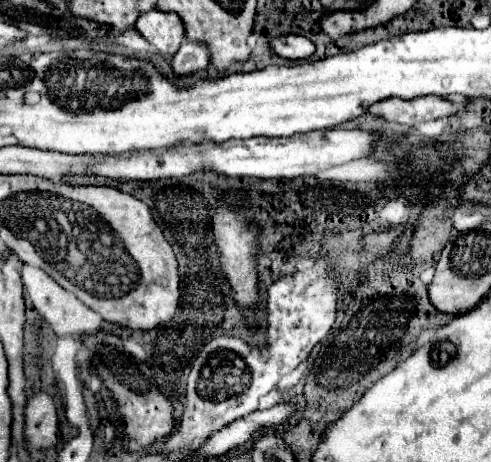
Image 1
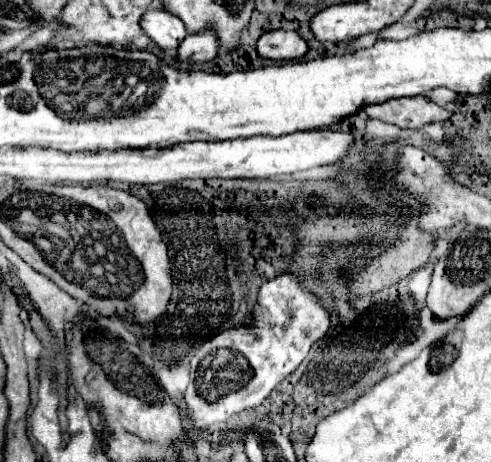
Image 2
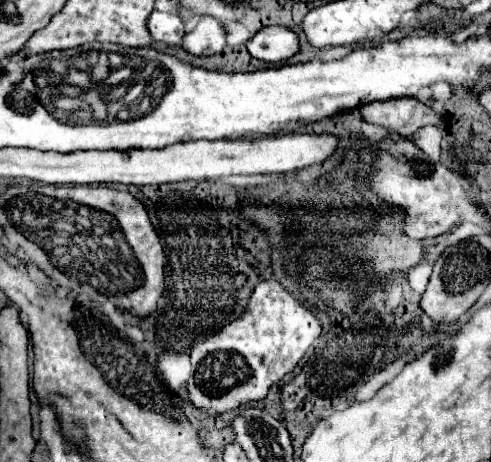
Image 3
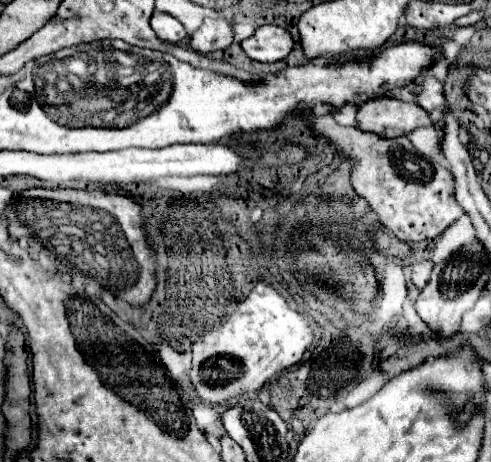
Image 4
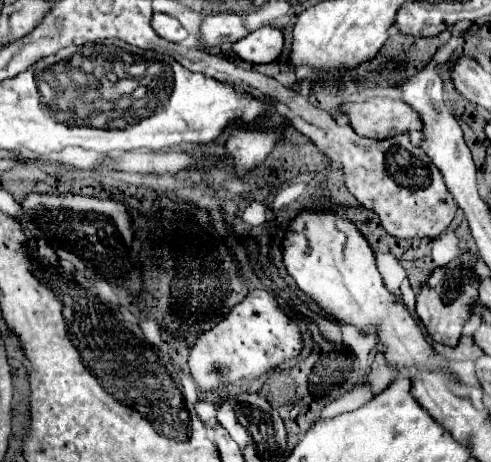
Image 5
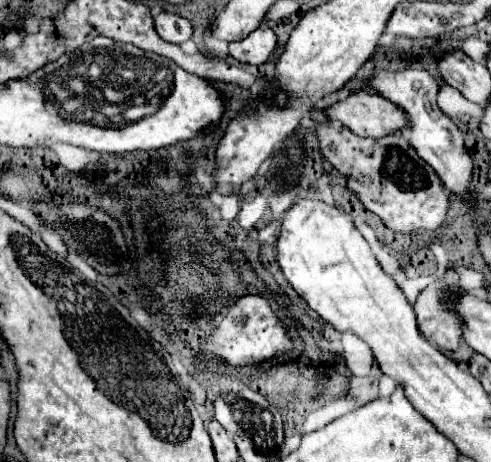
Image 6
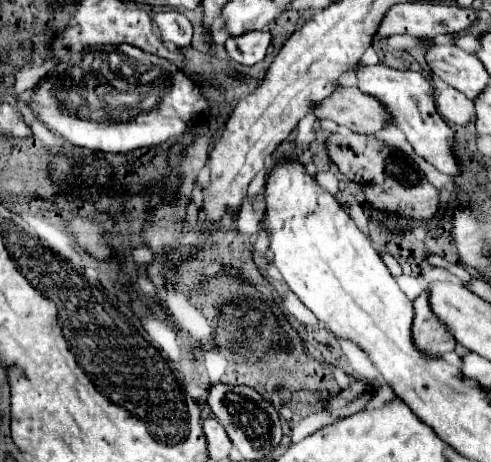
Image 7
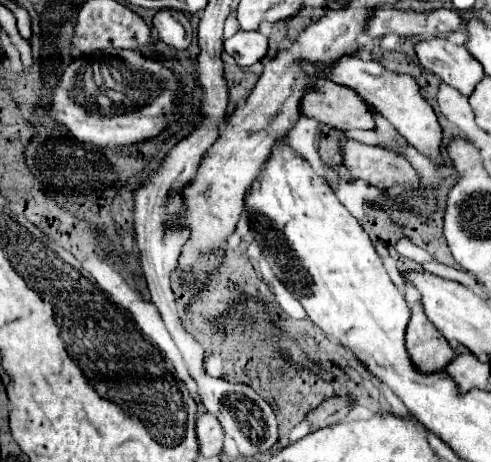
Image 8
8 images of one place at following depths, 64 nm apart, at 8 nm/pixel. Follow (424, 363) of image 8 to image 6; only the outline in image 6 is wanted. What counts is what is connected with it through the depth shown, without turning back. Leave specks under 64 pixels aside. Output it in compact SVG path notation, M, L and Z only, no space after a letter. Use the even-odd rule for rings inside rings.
M450 272L446 280L430 284L420 292L414 304L418 318L418 330L430 344L442 350L456 350L460 344L460 320L442 304L444 292L460 290L456 284L456 274Z

